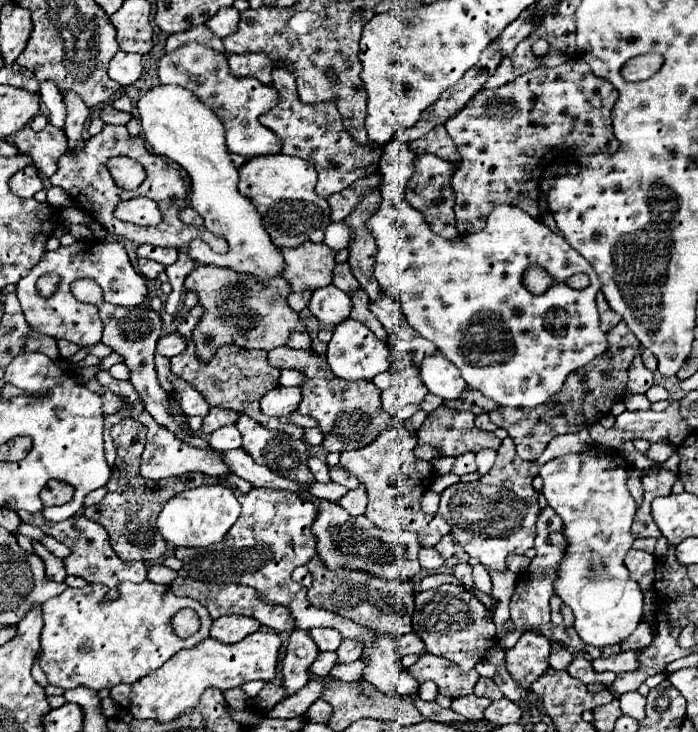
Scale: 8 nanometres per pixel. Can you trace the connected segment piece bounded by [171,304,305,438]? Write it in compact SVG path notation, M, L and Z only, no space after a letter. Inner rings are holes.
M197 304L193 310L189 310L189 314L181 320L177 332L187 340L187 350L173 356L171 358L171 370L181 376L183 380L187 380L193 388L199 390L199 394L211 404L211 406L219 406L219 408L227 408L227 410L235 410L237 414L247 414L251 416L255 422L259 422L261 426L269 428L269 430L281 430L281 432L287 432L289 436L293 438L303 438L303 428L295 426L289 418L269 418L265 416L261 410L259 410L259 400L265 392L277 388L279 384L279 374L281 370L273 368L269 362L267 362L267 352L265 350L245 350L245 348L239 348L237 344L225 344L221 346L215 356L211 358L211 362L201 362L197 352L195 352L195 344L191 340L193 336L193 330L197 326L197 322L201 320L203 316L203 308Z

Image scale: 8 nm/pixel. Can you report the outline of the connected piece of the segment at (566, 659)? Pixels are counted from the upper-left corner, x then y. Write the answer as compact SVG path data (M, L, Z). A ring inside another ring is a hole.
M557 648L557 650L551 650L549 664L551 664L551 668L555 668L555 670L565 670L565 668L571 664L573 658L575 658L575 656L573 656L567 648Z

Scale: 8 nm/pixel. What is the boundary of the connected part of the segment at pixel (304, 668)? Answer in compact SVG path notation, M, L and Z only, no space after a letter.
M293 630L287 646L287 656L283 660L283 688L295 694L309 682L309 668L319 654L317 644L311 640L309 632Z

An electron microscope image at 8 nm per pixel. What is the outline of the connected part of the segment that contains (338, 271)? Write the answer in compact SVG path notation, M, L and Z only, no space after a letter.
M337 264L337 266L335 266L335 270L333 270L333 284L335 284L339 290L347 292L347 294L361 288L359 282L355 280L355 276L351 274L351 268L349 268L347 264Z

